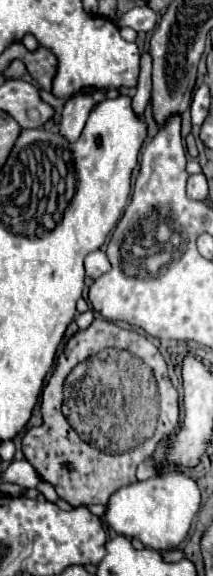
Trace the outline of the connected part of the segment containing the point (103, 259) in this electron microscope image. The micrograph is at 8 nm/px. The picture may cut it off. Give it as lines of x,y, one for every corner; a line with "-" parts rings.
97,249
97,251
93,251
93,253
89,253
89,255
85,257
85,271
87,271
87,275
89,275
91,279
101,277
101,275
107,273
109,269
111,269
111,263
109,263
105,251

